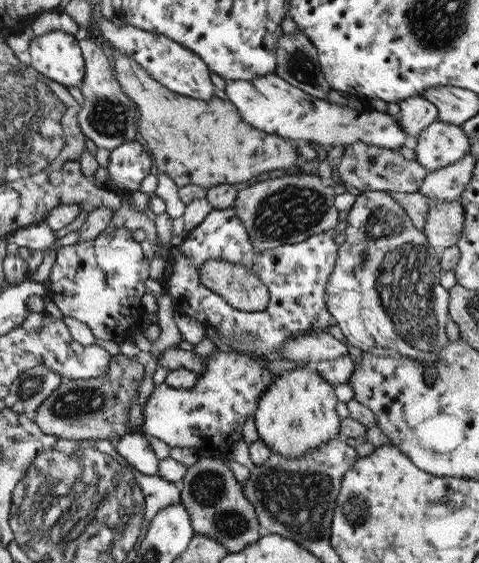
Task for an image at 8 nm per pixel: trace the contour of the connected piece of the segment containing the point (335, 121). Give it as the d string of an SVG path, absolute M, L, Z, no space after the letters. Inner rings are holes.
M273 73L261 75L251 80L225 79L225 96L237 107L239 116L247 125L259 128L267 134L275 134L288 139L303 139L317 143L328 151L335 145L345 145L363 141L369 145L398 149L407 133L399 127L397 117L380 111L358 112L345 105L337 105L305 94Z

